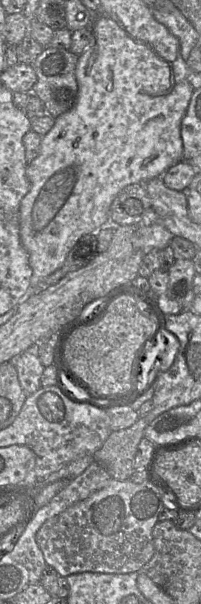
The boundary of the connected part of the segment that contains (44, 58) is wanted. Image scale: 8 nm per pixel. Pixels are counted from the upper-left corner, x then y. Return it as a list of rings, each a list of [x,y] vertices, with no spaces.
[[[44,47],[33,62],[37,80],[32,88],[32,93],[43,102],[46,114],[53,118],[70,110],[77,100],[76,67],[78,56],[68,49]]]

